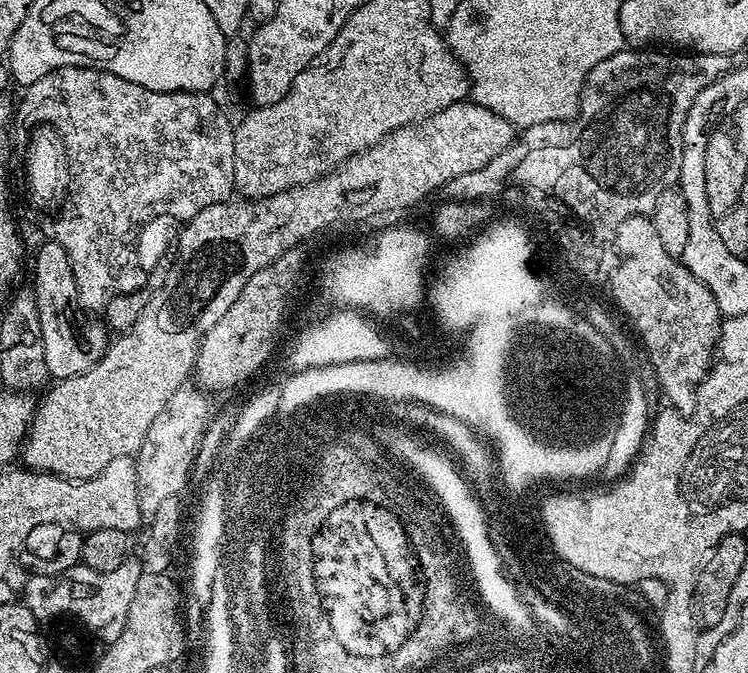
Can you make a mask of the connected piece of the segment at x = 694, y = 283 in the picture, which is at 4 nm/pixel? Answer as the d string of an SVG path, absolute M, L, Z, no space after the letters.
M648 216L626 218L626 222L618 226L617 238L620 264L610 279L617 309L621 313L632 312L627 322L640 324L640 332L644 332L644 340L648 340L646 347L652 348L650 359L656 360L656 368L660 368L658 375L664 380L664 388L668 388L668 396L672 396L684 412L691 413L693 388L708 377L716 345L720 343L722 313L718 302L683 262L666 252Z

